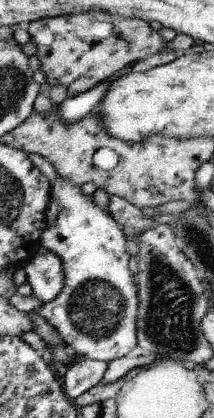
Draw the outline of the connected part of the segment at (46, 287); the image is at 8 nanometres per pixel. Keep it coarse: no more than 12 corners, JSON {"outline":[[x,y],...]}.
{"outline":[[47,251],[22,266],[32,295],[53,300],[63,288],[59,257]]}

